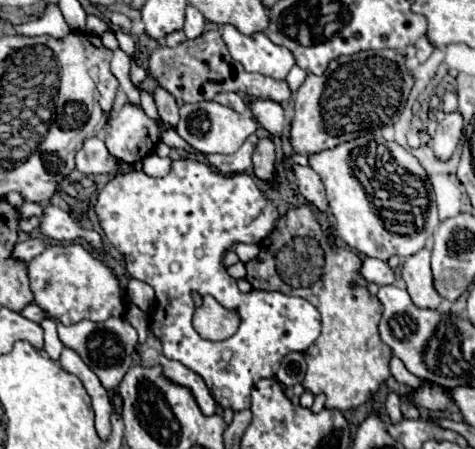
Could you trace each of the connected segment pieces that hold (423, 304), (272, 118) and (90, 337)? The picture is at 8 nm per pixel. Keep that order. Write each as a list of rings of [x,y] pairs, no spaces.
[[[428,250],[416,252],[416,256],[410,256],[402,264],[402,280],[406,282],[406,290],[418,308],[436,310],[442,304],[442,296],[436,296],[436,290],[432,288]]]
[[[256,100],[250,104],[250,110],[254,118],[272,134],[272,136],[282,136],[288,134],[288,126],[284,124],[284,108],[274,102],[274,100]]]
[[[120,316],[120,318],[108,318],[106,322],[90,322],[90,320],[82,320],[78,324],[72,326],[64,326],[58,322],[58,338],[62,340],[62,344],[70,350],[74,350],[84,364],[100,378],[102,386],[112,392],[112,406],[114,410],[120,414],[122,412],[122,398],[118,394],[118,386],[124,378],[124,374],[128,372],[128,368],[132,366],[132,352],[138,344],[138,332],[130,326],[130,322]]]

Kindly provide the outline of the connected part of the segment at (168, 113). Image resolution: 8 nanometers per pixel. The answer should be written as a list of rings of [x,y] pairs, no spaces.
[[[158,86],[154,90],[154,100],[156,100],[156,108],[158,108],[158,114],[160,114],[162,122],[170,128],[176,128],[176,124],[178,124],[178,106],[176,106],[174,96],[164,92],[164,88]]]

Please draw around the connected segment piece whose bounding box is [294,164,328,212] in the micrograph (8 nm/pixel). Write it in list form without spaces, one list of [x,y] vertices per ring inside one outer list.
[[[300,164],[294,166],[294,176],[298,182],[298,190],[306,198],[306,202],[312,204],[318,212],[326,212],[328,202],[326,202],[324,184],[322,184],[320,176],[310,166],[300,166]]]

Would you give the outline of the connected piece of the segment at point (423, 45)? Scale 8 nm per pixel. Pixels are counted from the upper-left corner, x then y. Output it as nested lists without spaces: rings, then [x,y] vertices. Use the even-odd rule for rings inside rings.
[[[422,36],[422,38],[414,44],[414,48],[416,48],[416,58],[418,58],[418,62],[424,62],[424,60],[432,54],[432,50],[434,50],[434,46],[428,42],[426,36]]]

